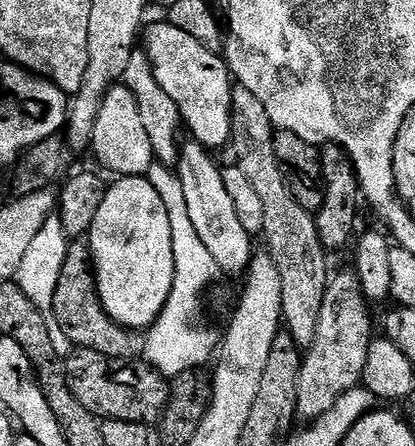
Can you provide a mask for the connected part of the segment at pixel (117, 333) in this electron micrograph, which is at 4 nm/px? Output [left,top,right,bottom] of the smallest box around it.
[50,238,144,362]

